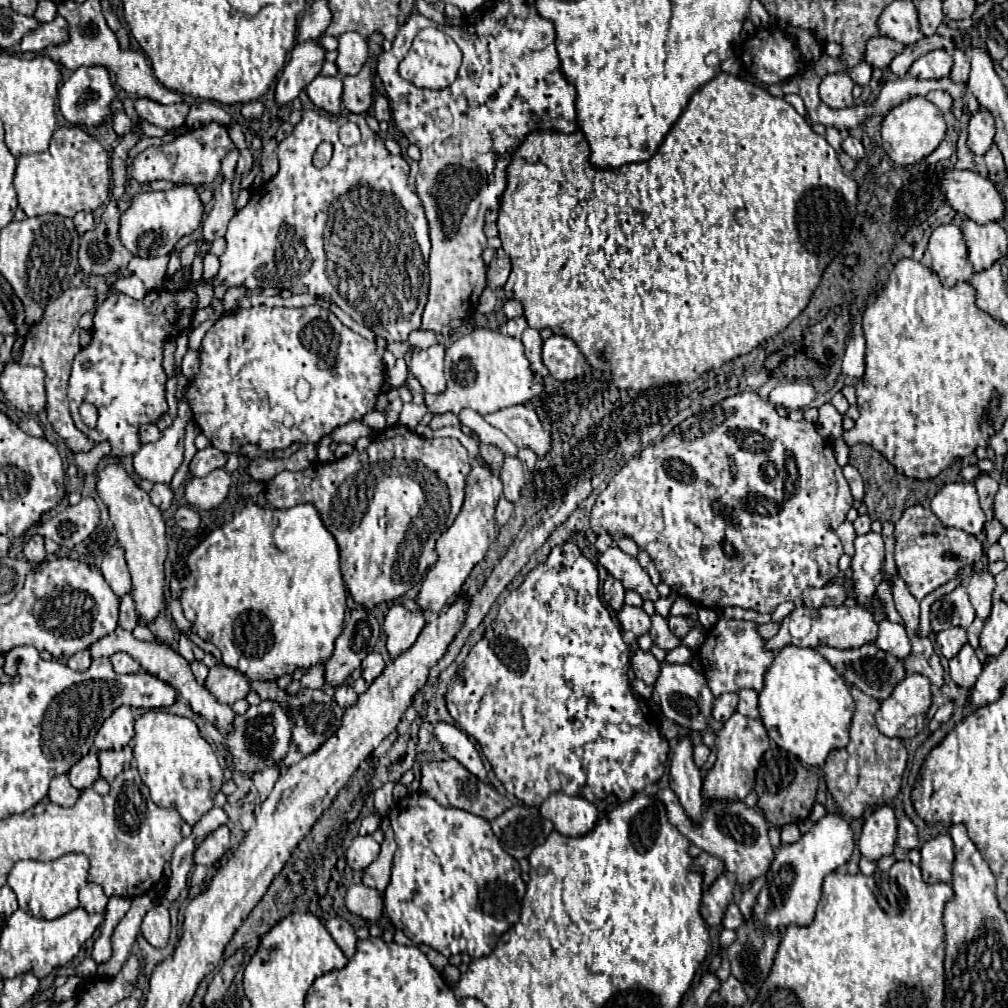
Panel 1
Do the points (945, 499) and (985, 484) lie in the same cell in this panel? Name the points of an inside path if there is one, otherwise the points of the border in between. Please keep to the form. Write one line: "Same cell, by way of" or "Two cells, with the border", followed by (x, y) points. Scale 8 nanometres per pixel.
Two cells, with the border (974, 482), (975, 487), (977, 488), (981, 509), (984, 512), (988, 513)

